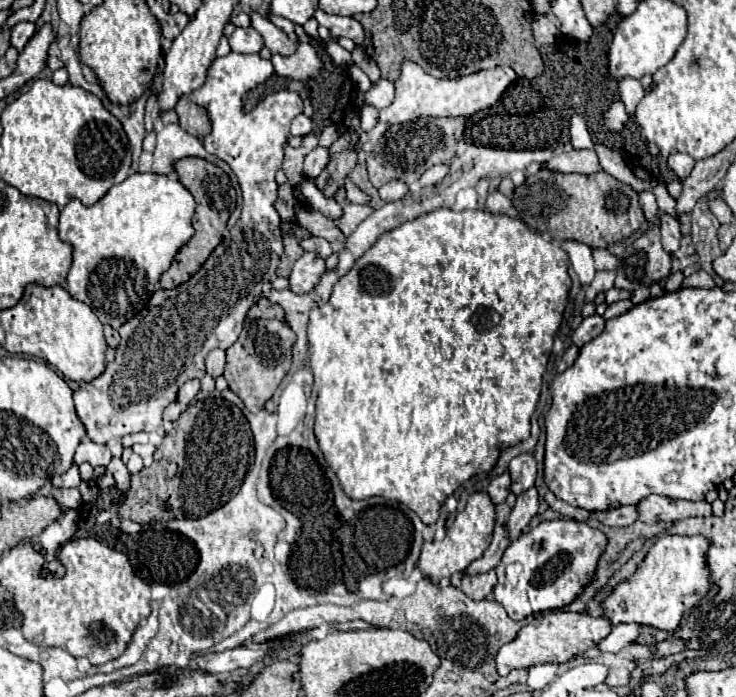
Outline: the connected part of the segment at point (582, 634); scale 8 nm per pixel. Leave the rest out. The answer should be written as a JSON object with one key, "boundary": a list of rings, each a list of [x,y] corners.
{"boundary":[[[548,610],[542,614],[536,614],[536,618],[522,628],[518,634],[518,640],[514,644],[504,644],[498,652],[498,674],[508,676],[514,668],[530,668],[536,664],[564,664],[572,660],[578,654],[588,652],[590,648],[598,646],[600,640],[604,640],[612,630],[612,624],[608,618],[592,618],[588,614],[576,614],[566,610]]]}

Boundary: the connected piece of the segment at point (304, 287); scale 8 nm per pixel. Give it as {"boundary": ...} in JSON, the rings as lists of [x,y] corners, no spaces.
{"boundary":[[[306,252],[302,254],[294,268],[292,268],[292,274],[288,276],[288,282],[290,282],[290,290],[294,294],[308,294],[316,288],[316,284],[320,282],[320,276],[324,274],[324,260],[312,252]]]}

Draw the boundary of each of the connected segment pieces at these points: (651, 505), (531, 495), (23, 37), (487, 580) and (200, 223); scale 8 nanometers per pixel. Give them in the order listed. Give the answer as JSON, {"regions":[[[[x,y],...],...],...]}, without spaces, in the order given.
{"regions":[[[[648,496],[638,504],[640,520],[648,524],[656,522],[676,522],[692,516],[712,516],[712,506],[708,502],[692,502],[692,500],[674,500],[668,496]]],[[[530,488],[518,496],[516,506],[504,526],[508,540],[510,542],[516,540],[536,514],[538,514],[538,492],[536,492],[536,488]]],[[[18,22],[12,30],[10,30],[10,46],[16,50],[22,50],[24,44],[32,38],[32,34],[36,32],[34,22]]],[[[484,572],[478,576],[462,576],[462,592],[472,600],[484,600],[492,594],[496,586],[496,572]]],[[[186,158],[186,160],[178,160],[178,164],[174,166],[176,168],[176,174],[178,174],[178,180],[192,192],[192,196],[196,198],[196,212],[194,212],[194,236],[190,238],[190,242],[186,246],[180,248],[178,256],[174,258],[174,264],[162,274],[162,288],[176,288],[178,284],[190,280],[190,276],[194,272],[198,272],[198,268],[208,260],[208,256],[212,254],[212,250],[220,244],[222,240],[222,234],[226,230],[226,222],[228,222],[228,216],[230,212],[234,210],[236,206],[236,192],[234,192],[234,186],[230,184],[230,178],[228,174],[210,164],[208,160],[202,160],[202,158]]]]}

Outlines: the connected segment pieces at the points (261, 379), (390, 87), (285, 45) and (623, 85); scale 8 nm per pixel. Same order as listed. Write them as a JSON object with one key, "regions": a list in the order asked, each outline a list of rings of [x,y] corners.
{"regions":[[[[246,320],[238,340],[226,350],[224,378],[230,390],[244,402],[250,412],[258,412],[272,398],[282,378],[292,366],[292,346],[296,334],[280,320]]],[[[380,80],[376,86],[372,86],[366,92],[366,102],[376,106],[378,110],[390,106],[392,100],[394,100],[394,84],[388,82],[388,80]]],[[[258,12],[250,14],[250,18],[252,18],[252,28],[260,32],[260,36],[264,38],[266,48],[268,48],[272,54],[290,56],[290,54],[296,52],[296,44],[294,44],[280,28],[276,28],[270,20],[262,18]]],[[[630,76],[620,78],[620,82],[618,82],[618,92],[620,92],[620,100],[622,100],[624,106],[626,106],[626,112],[632,116],[634,110],[636,110],[636,106],[638,106],[638,102],[640,102],[642,96],[644,96],[644,88],[642,88],[640,80],[638,80],[638,78],[630,78]]]]}

